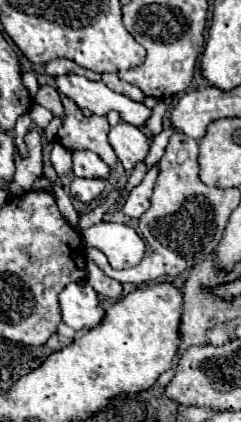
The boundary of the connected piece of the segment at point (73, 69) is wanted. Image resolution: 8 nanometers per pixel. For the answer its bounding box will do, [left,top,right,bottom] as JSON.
[46,58,100,80]

